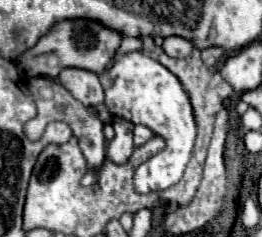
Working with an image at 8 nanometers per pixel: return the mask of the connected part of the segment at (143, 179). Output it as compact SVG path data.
M127 52L119 56L113 66L107 68L107 72L103 72L101 84L105 88L105 104L113 116L123 116L133 124L143 124L151 128L151 132L161 136L167 144L159 154L137 168L135 190L147 194L177 184L191 156L197 134L193 108L187 100L187 94L183 92L183 86L179 84L179 78L143 52Z

